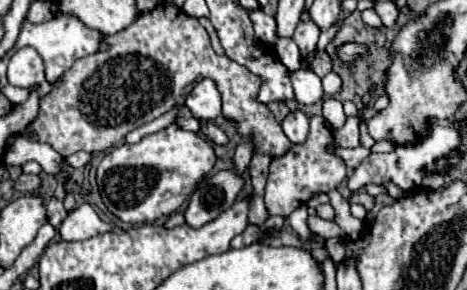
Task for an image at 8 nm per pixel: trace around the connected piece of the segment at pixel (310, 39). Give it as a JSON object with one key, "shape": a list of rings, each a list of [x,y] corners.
{"shape":[[[311,19],[301,21],[301,23],[297,25],[295,35],[293,35],[293,41],[299,45],[303,57],[305,57],[309,51],[315,49],[319,35],[321,35],[321,31],[319,31],[319,27],[315,27],[315,23],[311,23]]]}

